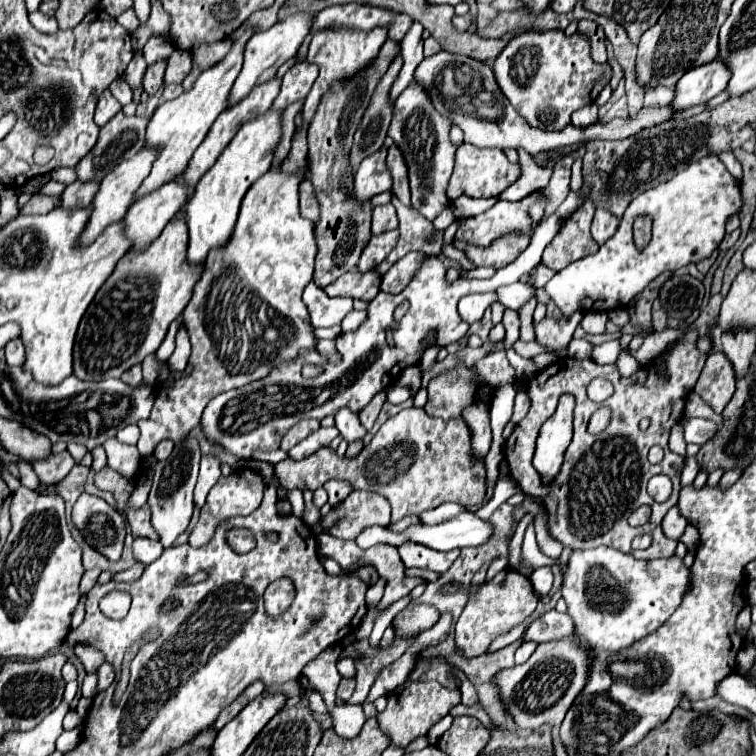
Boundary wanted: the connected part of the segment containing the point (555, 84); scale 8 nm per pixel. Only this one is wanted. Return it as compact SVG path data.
M561 29L531 31L513 37L495 59L493 71L515 111L525 117L529 125L547 131L569 125L571 113L591 105L611 81L611 65L593 61L589 37L581 33L565 35Z

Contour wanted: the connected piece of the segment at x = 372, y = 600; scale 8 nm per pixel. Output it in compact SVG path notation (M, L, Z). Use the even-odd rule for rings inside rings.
M379 578L377 583L369 586L365 594L366 604L369 608L373 608L378 605L383 596L384 587L385 587L385 580L381 578Z

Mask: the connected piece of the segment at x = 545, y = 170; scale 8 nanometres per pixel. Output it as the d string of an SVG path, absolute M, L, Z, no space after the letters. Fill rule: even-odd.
M519 151L519 163L521 163L521 177L509 187L505 189L499 197L501 199L509 199L509 201L519 201L523 197L527 197L529 193L537 191L537 189L545 189L553 169L551 167L541 167L537 165L531 155L527 155L525 151Z

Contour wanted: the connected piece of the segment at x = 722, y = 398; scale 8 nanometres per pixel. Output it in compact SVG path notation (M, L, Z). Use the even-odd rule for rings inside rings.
M719 351L707 357L701 377L695 385L695 393L715 411L721 413L723 407L735 393L735 373L727 357Z

